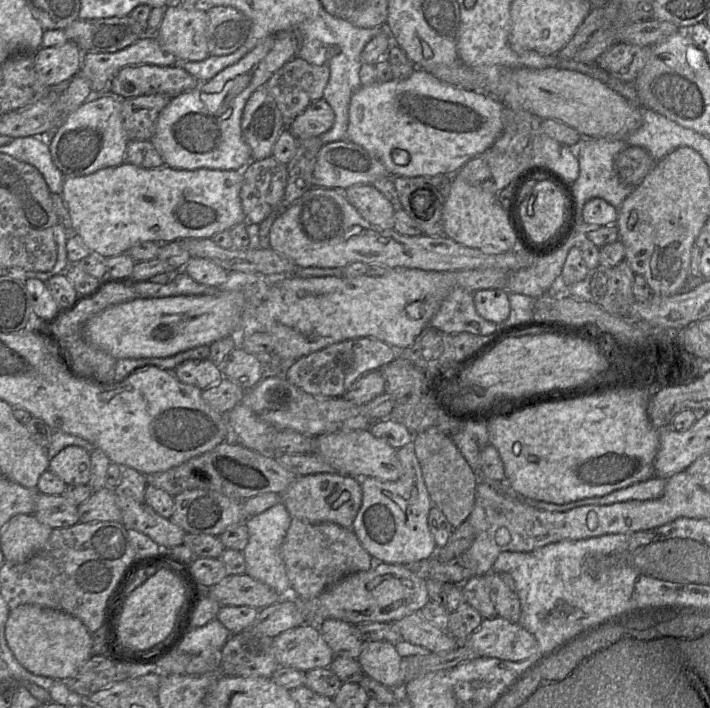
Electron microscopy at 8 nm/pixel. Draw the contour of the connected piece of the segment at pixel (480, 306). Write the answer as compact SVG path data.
M483 289L473 293L477 313L487 321L502 325L510 314L509 293L505 289Z

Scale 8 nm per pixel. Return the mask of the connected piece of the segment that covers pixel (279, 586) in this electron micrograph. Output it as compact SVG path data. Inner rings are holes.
M278 503L264 512L247 518L244 522L242 522L246 524L249 534L248 543L242 551L246 563L246 574L271 587L282 598L295 597L292 595L292 588L287 577L285 563L280 554L280 547L290 526L291 520L292 518L285 505L283 503Z

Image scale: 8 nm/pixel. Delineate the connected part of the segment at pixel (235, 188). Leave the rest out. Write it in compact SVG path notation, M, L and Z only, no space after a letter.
M125 161L89 175L66 176L61 196L68 208L73 230L91 251L109 258L125 253L136 242L155 241L162 244L181 239L211 238L218 232L245 223L240 198L242 183L242 170L182 170L167 165L142 168Z

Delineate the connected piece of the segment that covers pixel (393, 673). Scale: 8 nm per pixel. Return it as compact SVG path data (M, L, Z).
M365 641L359 661L364 675L393 690L403 689L402 658L388 641Z

